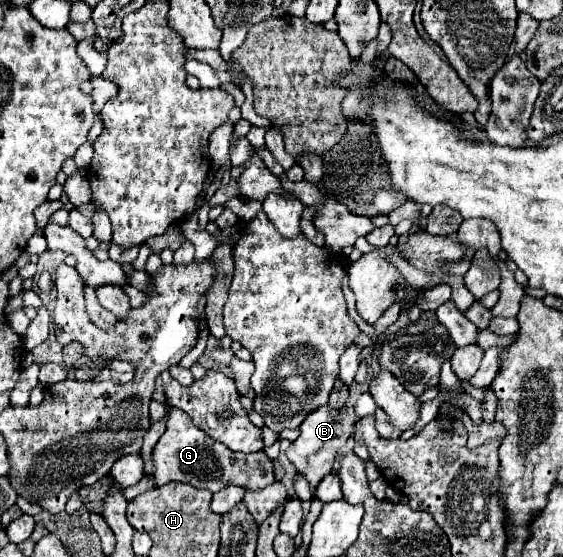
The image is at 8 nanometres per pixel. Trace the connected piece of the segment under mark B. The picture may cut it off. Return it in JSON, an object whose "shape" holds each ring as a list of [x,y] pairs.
{"shape":[[[328,405],[312,411],[304,423],[300,425],[300,437],[288,447],[286,455],[288,459],[292,461],[292,465],[302,473],[306,475],[308,483],[310,483],[310,491],[312,491],[312,499],[316,497],[316,487],[320,483],[320,479],[324,479],[324,475],[332,473],[332,463],[334,463],[334,457],[338,455],[340,447],[348,441],[348,437],[352,435],[354,431],[354,409],[346,409],[346,411],[336,411],[336,409],[330,409]]]}

